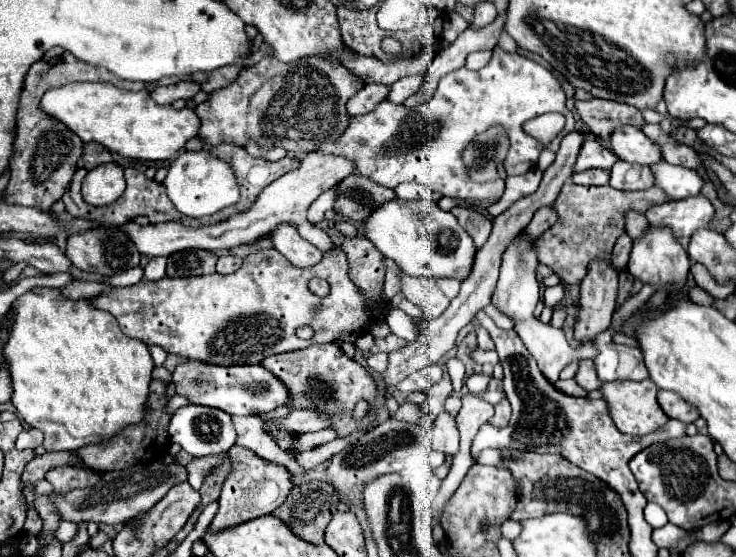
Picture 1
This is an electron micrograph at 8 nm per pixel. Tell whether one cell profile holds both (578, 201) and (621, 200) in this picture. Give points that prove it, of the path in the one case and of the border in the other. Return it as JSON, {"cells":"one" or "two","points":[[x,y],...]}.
{"cells":"one","points":[[599,202]]}

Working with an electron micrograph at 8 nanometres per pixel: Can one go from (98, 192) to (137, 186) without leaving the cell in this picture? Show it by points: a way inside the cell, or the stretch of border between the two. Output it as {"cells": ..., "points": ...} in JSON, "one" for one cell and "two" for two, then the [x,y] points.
{"cells":"two","points":[[82,182],[82,195],[85,197],[86,203],[96,207],[114,203],[124,194],[126,187]]}

